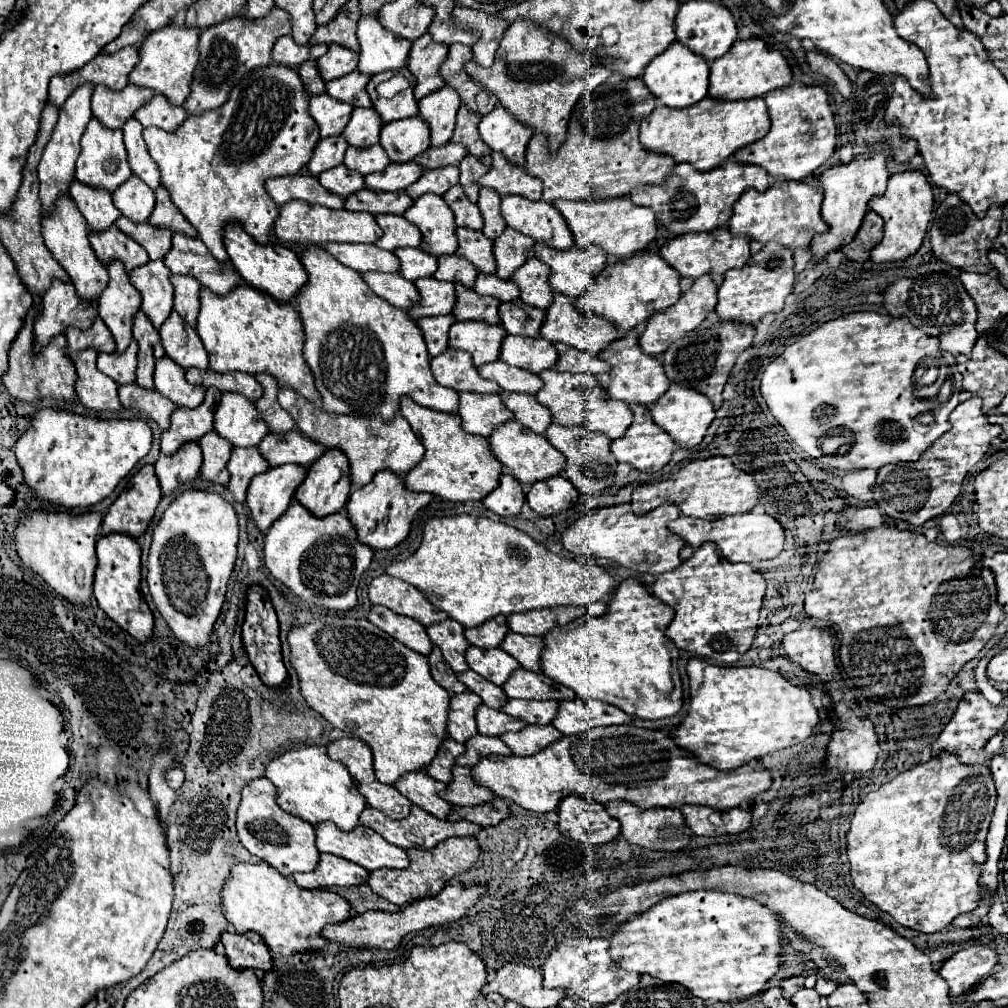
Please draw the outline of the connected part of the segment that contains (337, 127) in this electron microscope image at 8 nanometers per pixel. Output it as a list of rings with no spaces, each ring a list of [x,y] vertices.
[[[322,93],[322,95],[314,95],[310,97],[310,117],[318,123],[320,127],[320,137],[332,137],[332,135],[340,135],[350,119],[352,113],[352,105],[346,105],[342,101],[332,101],[330,95]]]

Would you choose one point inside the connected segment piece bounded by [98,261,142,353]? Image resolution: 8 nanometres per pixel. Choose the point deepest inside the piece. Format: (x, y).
(117, 306)

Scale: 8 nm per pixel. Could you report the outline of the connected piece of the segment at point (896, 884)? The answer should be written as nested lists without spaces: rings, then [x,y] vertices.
[[[940,753],[940,757],[930,759],[928,763],[916,765],[914,769],[900,773],[896,779],[882,785],[878,791],[870,791],[852,815],[852,823],[848,831],[848,863],[850,863],[850,875],[854,881],[854,887],[860,889],[868,901],[878,905],[882,911],[890,913],[904,927],[916,929],[920,933],[936,933],[936,931],[946,929],[954,917],[958,917],[960,913],[974,911],[980,903],[976,901],[976,897],[980,897],[978,879],[980,879],[980,865],[986,861],[984,841],[986,841],[988,821],[992,817],[994,805],[996,805],[996,787],[992,781],[992,771],[986,765],[964,765],[960,763],[960,759],[956,759],[954,753]]]

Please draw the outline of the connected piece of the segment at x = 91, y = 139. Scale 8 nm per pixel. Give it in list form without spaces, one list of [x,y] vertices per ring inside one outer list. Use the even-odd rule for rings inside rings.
[[[92,119],[88,123],[84,135],[82,135],[80,145],[82,145],[82,153],[76,161],[76,179],[80,183],[112,193],[132,175],[132,171],[128,167],[128,161],[126,161],[126,149],[124,149],[120,129],[106,129],[106,127],[100,125],[100,121]]]

